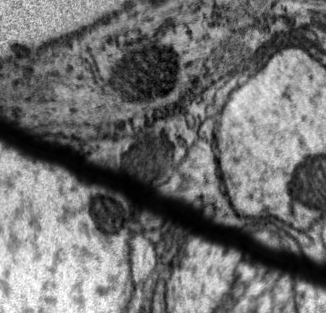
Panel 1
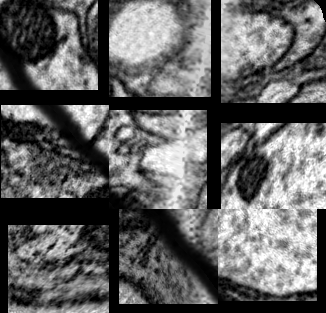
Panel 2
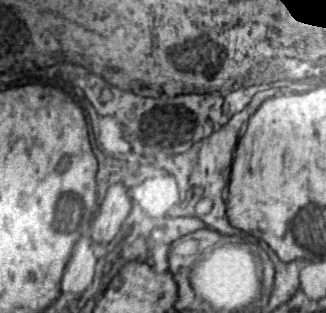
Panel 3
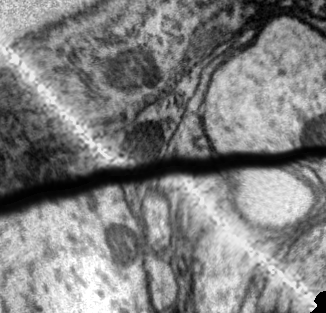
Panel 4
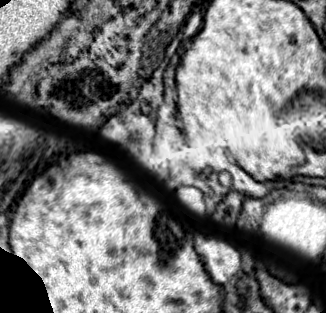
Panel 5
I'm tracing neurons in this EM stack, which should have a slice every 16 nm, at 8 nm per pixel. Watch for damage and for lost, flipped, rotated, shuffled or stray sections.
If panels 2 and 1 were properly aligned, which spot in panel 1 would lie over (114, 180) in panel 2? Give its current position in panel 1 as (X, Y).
(176, 180)

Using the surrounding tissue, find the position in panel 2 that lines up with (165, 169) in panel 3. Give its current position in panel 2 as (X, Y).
(147, 176)

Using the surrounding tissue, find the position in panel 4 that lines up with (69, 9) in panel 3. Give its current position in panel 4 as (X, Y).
(12, 101)

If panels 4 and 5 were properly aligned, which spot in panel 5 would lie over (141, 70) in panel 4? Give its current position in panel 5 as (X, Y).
(96, 85)

